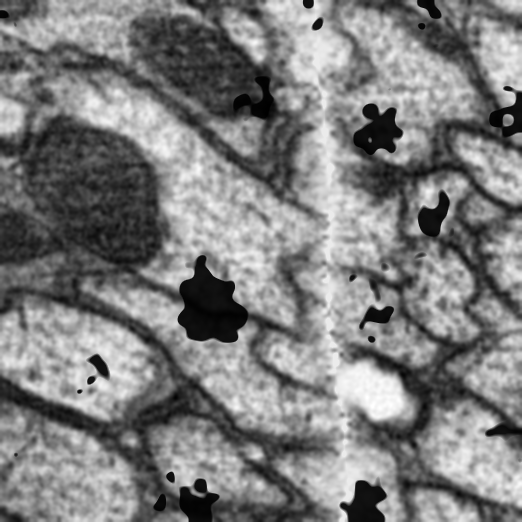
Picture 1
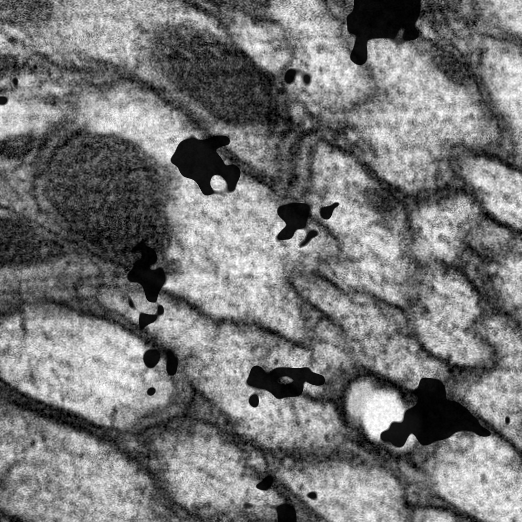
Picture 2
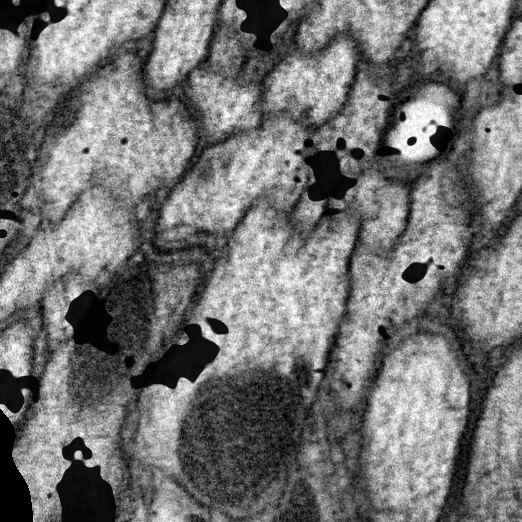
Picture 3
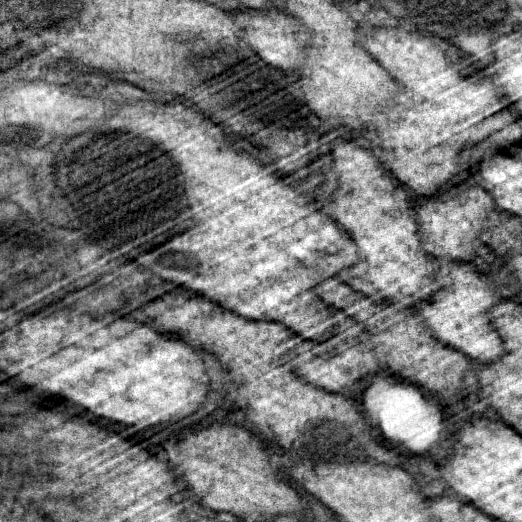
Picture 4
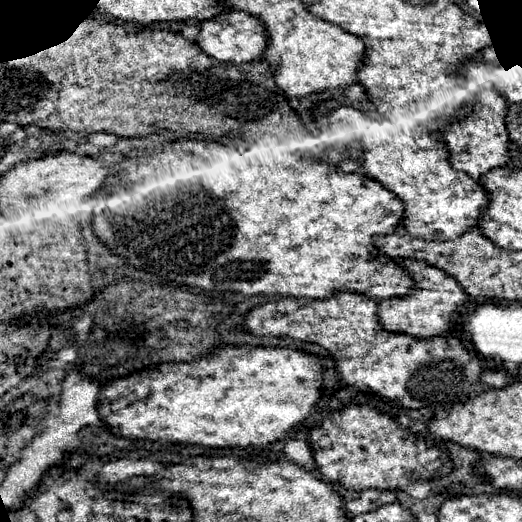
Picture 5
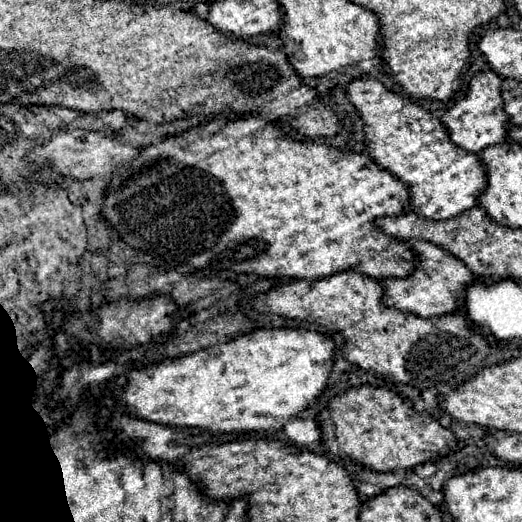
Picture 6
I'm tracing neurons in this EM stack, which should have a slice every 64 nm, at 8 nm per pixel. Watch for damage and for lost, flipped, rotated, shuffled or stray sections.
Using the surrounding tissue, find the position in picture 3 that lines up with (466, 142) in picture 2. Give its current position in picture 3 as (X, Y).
(132, 99)

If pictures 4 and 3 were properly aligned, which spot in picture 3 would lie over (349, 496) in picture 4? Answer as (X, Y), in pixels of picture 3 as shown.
(512, 161)

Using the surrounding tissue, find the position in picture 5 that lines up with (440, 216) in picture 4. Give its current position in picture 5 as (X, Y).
(455, 134)

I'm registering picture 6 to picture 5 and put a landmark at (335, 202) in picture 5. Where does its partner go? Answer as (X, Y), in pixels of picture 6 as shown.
(325, 183)

